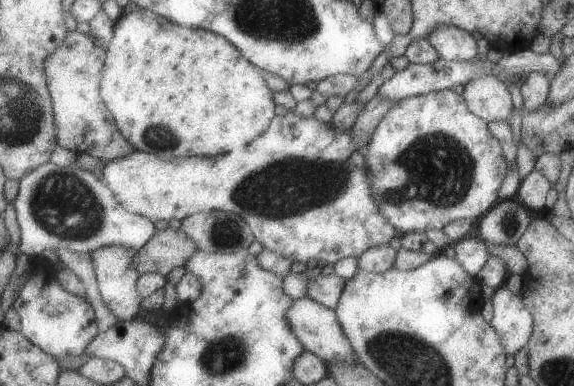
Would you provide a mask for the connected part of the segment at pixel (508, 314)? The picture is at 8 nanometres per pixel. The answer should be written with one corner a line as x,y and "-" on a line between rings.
505,285
494,289
490,301
493,315
489,325
498,334
505,354
516,354
526,347
532,334
532,317
521,297
517,298

